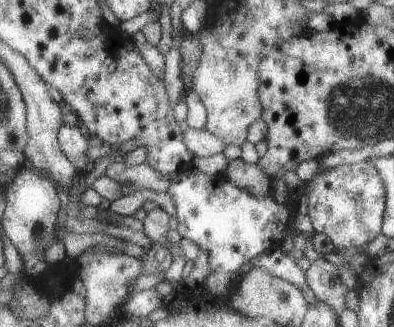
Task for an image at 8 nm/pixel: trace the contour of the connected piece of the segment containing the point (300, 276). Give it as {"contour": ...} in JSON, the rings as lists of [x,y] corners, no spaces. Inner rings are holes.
{"contour":[[[273,248],[252,258],[252,266],[267,270],[283,280],[292,282],[297,288],[302,289],[303,286],[310,286],[307,271],[303,272],[299,266],[295,265],[295,261],[293,258],[289,258],[281,248]]]}

